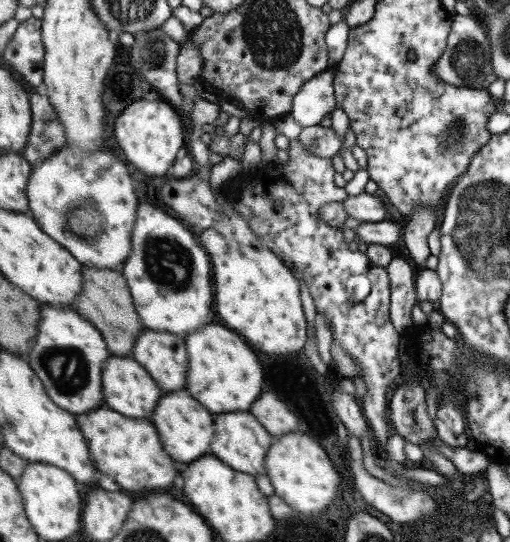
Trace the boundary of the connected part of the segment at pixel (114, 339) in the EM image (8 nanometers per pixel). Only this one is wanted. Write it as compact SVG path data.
M85 266L84 268L85 286L84 293L77 298L76 308L81 315L84 315L89 322L93 322L98 330L103 334L104 340L108 342L109 350L116 356L133 356L133 348L136 348L136 343L140 339L141 334L146 332L146 326L139 318L139 314L135 312L136 306L133 304L134 296L132 291L129 292L128 279L124 277L121 269L119 272L113 270L93 270L92 267Z

